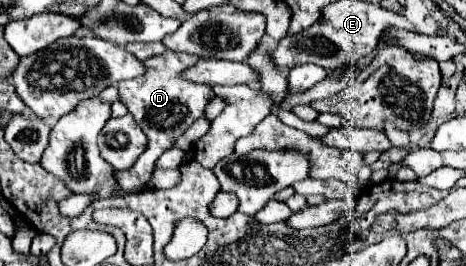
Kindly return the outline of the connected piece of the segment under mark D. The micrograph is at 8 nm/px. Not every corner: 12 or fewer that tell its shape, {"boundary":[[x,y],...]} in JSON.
{"boundary":[[197,55],[145,59],[145,75],[117,83],[147,147],[125,193],[149,187],[153,163],[205,113],[213,87],[181,71]]}

